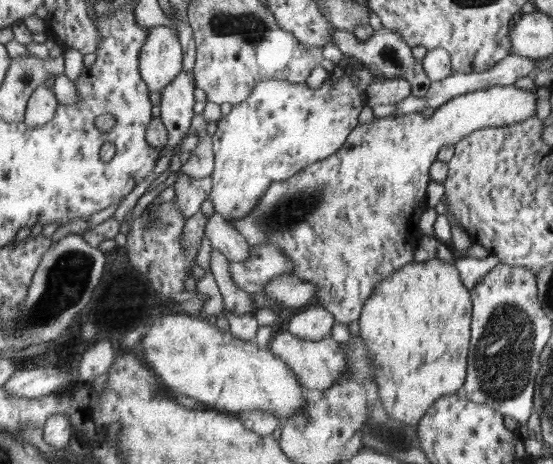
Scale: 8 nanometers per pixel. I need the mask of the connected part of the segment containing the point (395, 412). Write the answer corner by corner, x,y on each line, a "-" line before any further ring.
441,259
412,261
375,288
359,318
359,337
376,359
375,381
379,385
379,400
388,416
404,424
418,424
440,397
462,391
467,377
471,322
470,292
464,287
454,263

